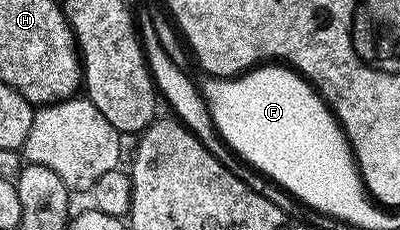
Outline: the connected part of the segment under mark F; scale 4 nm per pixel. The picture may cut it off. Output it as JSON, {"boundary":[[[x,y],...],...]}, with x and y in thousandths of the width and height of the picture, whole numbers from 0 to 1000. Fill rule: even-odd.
{"boundary":[[[653,278],[600,330],[513,330],[505,343],[498,387],[523,461],[533,539],[543,552],[545,583],[563,604],[563,630],[593,687],[653,743],[665,774],[690,791],[705,826],[720,826],[743,874],[765,896],[798,913],[885,891],[905,787],[893,691],[883,678],[883,639],[873,630],[873,604],[833,483],[740,304],[703,278]]]}

